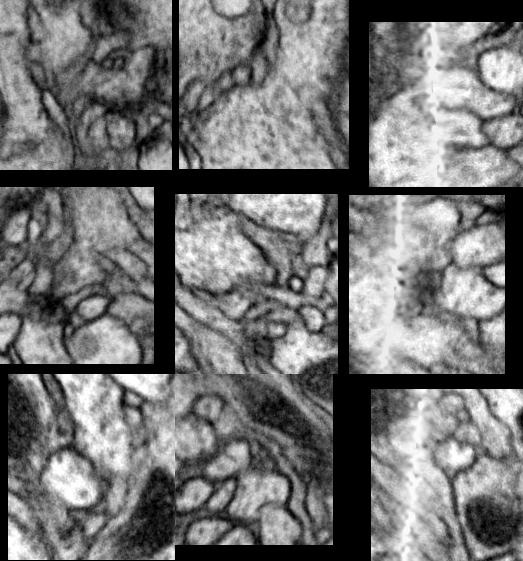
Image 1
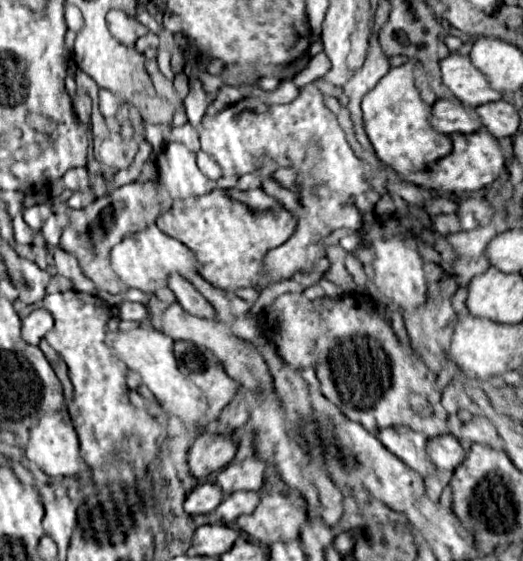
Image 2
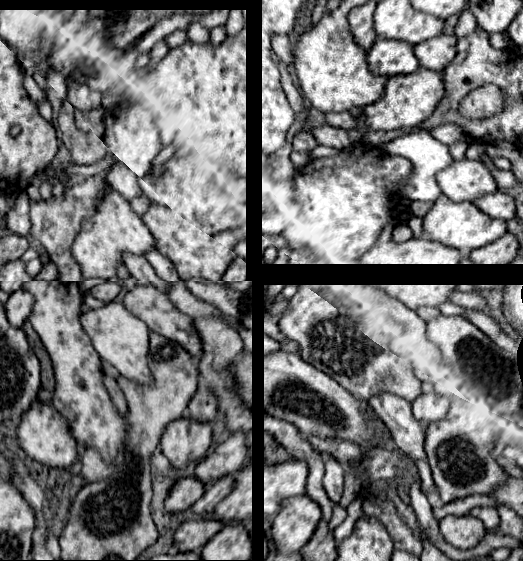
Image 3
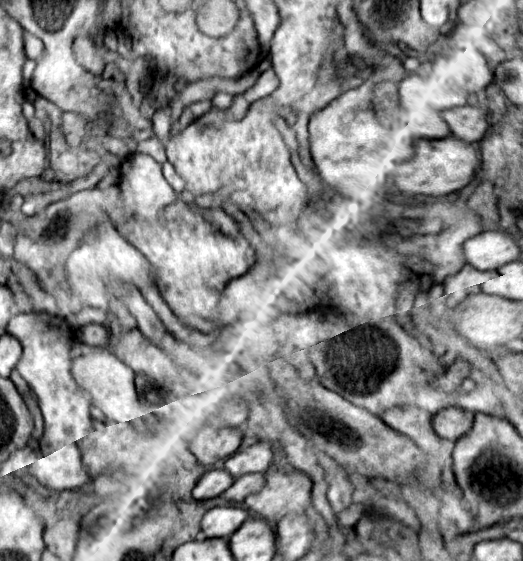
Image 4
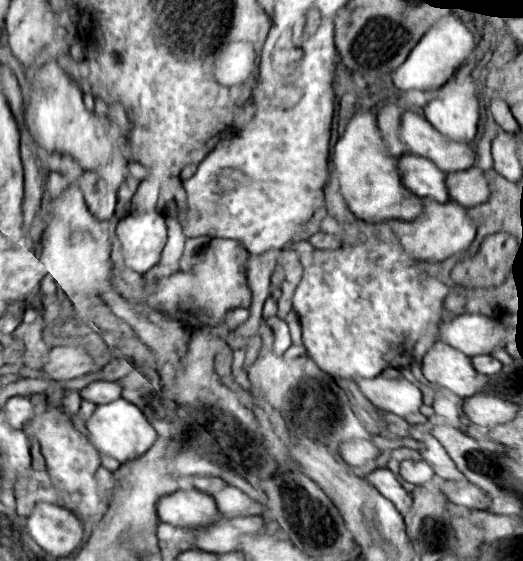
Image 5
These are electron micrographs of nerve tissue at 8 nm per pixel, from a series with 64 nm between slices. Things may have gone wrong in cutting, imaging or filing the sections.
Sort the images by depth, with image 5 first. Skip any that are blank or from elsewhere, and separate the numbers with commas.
5, 1, 3, 4, 2

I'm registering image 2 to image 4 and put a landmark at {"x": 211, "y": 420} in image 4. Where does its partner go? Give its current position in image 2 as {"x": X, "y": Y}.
{"x": 209, "y": 424}

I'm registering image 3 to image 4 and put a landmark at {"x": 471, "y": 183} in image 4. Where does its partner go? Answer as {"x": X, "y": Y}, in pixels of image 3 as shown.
{"x": 435, "y": 113}

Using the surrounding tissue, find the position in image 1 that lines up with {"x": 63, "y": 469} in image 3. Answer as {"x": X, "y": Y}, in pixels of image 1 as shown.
{"x": 83, "y": 510}

